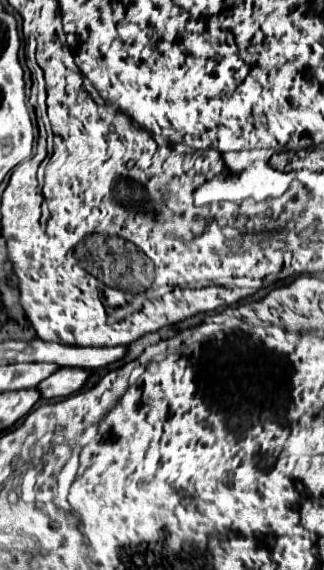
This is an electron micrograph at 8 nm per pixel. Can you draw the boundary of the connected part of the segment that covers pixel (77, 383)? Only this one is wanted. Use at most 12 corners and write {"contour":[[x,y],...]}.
{"contour":[[56,370],[40,382],[46,400],[80,390],[88,370]]}

